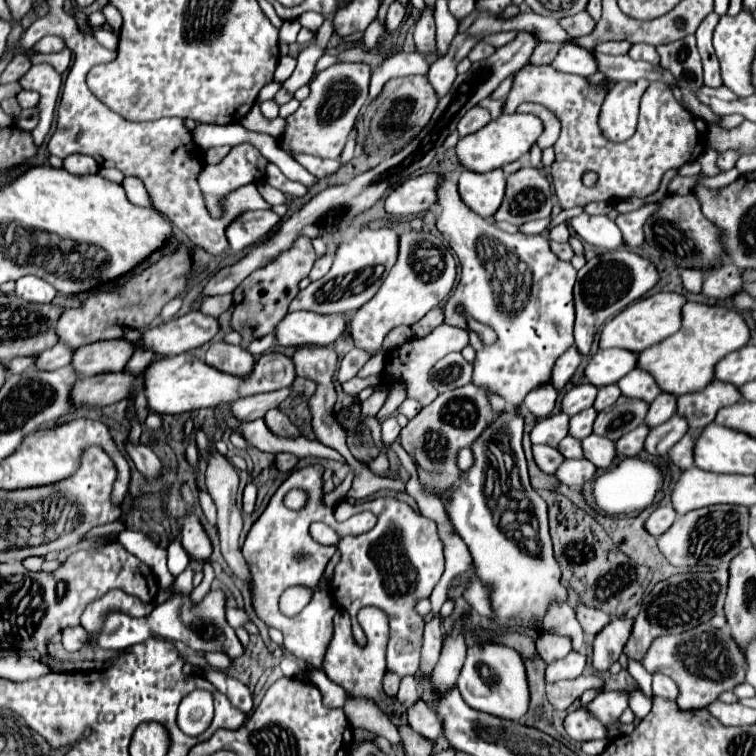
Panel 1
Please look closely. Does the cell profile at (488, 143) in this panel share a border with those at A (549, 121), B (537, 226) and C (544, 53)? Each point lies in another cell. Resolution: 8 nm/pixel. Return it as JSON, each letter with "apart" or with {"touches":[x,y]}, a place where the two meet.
{"A":{"touches":[534,116]},"B":"apart","C":"apart"}

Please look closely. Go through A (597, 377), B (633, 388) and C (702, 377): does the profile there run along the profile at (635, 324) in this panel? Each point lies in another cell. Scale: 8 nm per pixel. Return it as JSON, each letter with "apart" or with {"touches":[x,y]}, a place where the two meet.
{"A":{"touches":[618,348]},"B":"apart","C":{"touches":[671,334]}}

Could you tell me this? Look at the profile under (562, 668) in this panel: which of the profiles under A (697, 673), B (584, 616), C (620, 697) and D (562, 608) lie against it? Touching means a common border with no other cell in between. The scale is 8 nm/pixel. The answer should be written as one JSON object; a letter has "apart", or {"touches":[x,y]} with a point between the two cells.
{"A":"apart","B":"apart","C":"apart","D":{"touches":[577,651]}}

